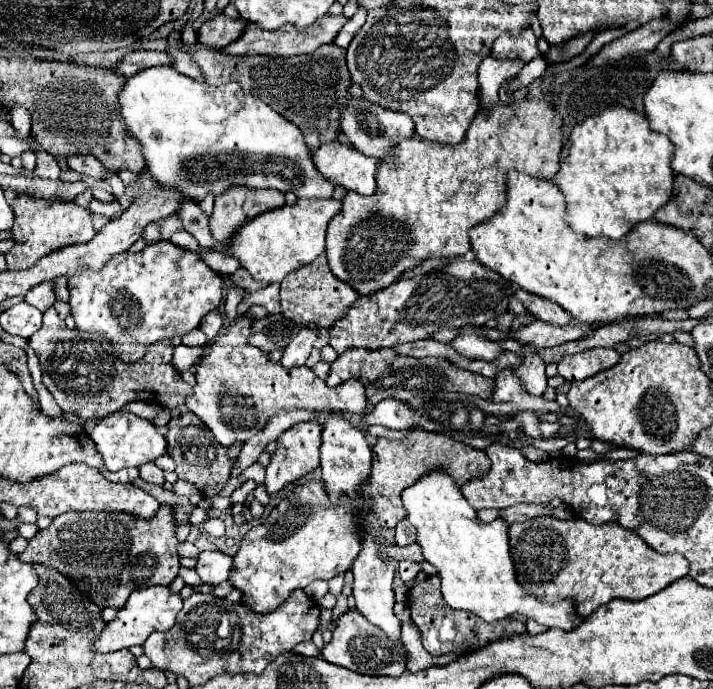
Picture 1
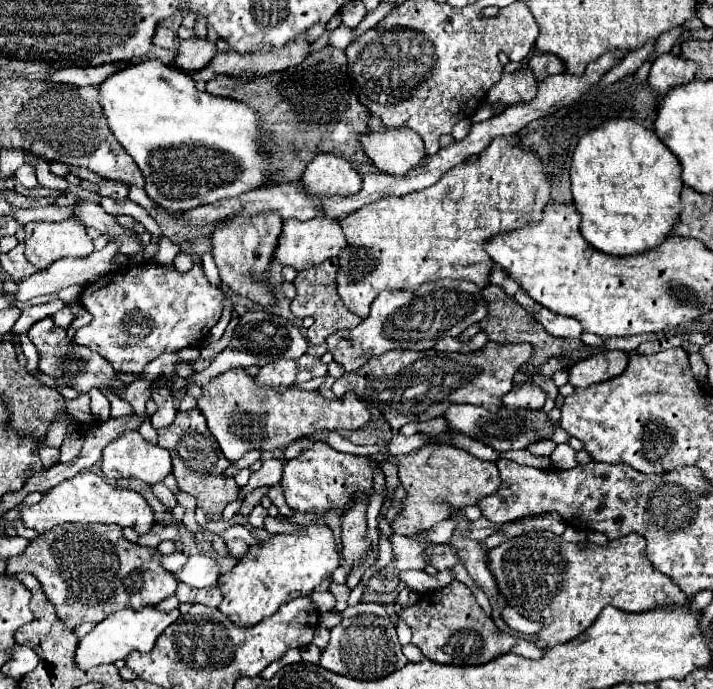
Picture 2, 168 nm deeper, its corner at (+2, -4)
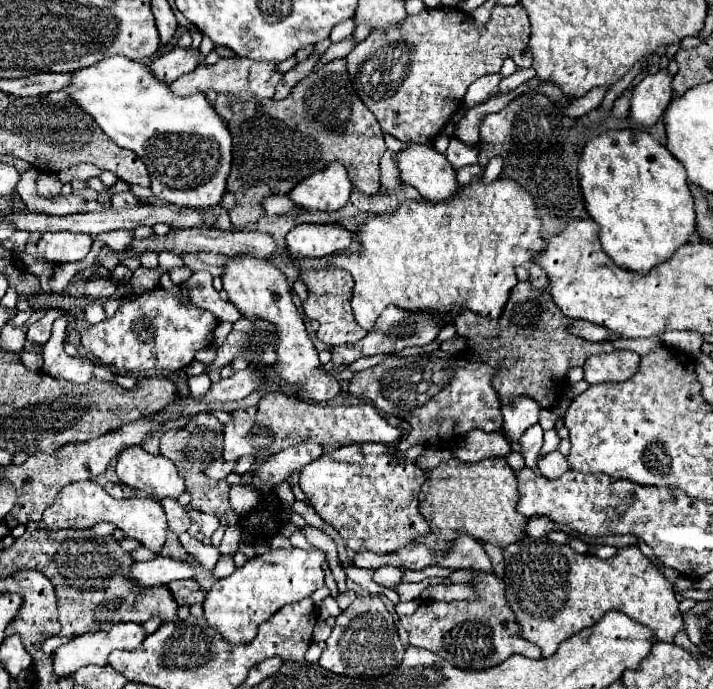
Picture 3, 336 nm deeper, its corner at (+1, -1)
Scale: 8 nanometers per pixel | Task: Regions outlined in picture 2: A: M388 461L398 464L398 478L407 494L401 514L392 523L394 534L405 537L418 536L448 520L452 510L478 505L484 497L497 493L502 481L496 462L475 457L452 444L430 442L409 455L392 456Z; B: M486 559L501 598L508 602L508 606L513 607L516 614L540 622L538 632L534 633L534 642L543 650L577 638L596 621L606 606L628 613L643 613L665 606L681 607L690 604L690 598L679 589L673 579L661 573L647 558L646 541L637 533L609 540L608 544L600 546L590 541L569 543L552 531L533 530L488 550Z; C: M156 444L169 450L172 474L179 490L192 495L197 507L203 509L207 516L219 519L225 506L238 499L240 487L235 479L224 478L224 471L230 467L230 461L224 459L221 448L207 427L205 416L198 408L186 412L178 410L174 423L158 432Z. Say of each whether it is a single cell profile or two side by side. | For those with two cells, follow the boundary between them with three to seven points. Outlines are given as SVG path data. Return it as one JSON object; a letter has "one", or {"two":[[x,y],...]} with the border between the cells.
{"A":"one","B":"one","C":"one"}

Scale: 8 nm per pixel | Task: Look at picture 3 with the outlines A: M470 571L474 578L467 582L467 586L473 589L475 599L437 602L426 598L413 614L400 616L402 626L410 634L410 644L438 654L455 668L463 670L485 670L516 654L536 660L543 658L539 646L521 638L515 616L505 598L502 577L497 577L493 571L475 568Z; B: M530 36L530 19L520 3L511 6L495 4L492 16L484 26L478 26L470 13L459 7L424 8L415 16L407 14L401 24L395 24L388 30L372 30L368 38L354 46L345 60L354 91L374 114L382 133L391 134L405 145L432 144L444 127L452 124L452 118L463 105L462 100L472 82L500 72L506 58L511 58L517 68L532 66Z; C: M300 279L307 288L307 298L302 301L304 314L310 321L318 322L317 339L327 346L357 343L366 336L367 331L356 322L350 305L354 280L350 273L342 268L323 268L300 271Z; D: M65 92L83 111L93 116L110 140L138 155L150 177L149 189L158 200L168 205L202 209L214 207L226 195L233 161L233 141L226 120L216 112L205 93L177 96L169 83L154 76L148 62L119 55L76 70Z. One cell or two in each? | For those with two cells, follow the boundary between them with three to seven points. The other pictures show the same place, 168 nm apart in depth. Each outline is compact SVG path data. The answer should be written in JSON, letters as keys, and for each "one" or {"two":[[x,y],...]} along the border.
{"A":"one","B":"one","C":"one","D":"one"}

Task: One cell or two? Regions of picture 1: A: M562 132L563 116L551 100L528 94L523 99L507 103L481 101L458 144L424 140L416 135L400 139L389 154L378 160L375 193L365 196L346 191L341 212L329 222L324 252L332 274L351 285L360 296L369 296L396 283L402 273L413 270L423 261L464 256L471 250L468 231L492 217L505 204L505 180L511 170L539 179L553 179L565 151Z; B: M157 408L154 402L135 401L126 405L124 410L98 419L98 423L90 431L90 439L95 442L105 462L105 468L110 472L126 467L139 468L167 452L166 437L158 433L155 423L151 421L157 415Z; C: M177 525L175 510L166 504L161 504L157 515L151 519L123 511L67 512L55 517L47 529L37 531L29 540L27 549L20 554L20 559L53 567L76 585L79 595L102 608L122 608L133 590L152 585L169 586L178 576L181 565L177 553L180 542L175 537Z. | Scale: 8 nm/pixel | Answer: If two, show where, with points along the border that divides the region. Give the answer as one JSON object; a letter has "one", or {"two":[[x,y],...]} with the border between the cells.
{"A":"one","B":{"two":[[124,410],[137,415],[150,420]]},"C":"one"}

